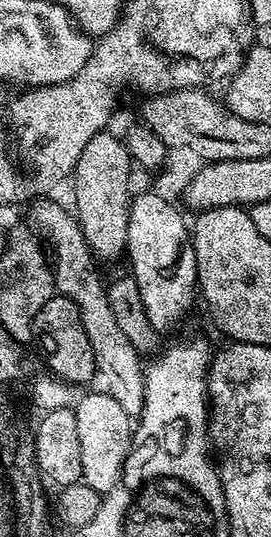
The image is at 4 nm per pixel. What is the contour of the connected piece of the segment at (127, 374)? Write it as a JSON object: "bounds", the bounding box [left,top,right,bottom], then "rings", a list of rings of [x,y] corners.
{"bounds":[30,196,146,402],"rings":[[[50,196],[39,197],[30,208],[30,222],[39,235],[34,234],[45,243],[52,255],[55,291],[61,297],[72,300],[80,312],[80,320],[84,320],[84,332],[88,332],[88,344],[92,344],[92,357],[96,359],[94,378],[98,382],[97,389],[121,402],[140,402],[144,398],[146,379],[143,355],[132,348],[128,336],[124,336],[117,324],[112,304],[108,304],[106,282],[94,271],[96,259],[84,240],[77,217],[67,207],[66,211],[60,203],[53,202]]]}

